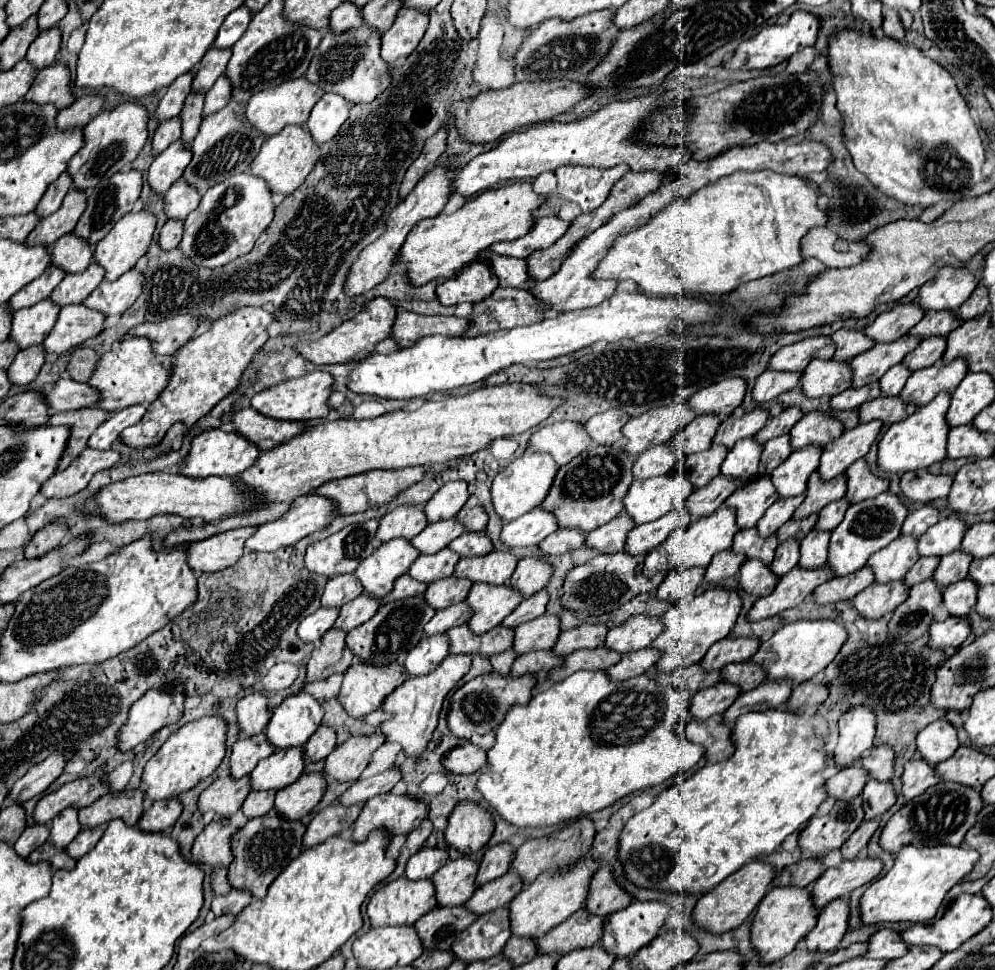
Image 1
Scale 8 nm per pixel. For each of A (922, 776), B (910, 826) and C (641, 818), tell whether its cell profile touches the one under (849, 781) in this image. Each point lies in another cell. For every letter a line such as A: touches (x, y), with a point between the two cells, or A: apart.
A: apart
B: apart
C: touches (826, 788)

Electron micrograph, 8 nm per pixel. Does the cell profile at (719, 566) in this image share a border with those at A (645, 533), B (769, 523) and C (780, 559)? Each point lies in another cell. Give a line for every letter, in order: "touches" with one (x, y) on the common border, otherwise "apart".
A: apart
B: apart
C: apart

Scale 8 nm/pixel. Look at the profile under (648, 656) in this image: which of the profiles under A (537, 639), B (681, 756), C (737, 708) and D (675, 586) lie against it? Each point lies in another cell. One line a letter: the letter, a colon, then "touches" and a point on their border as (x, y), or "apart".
A: apart
B: touches (624, 679)
C: apart
D: apart

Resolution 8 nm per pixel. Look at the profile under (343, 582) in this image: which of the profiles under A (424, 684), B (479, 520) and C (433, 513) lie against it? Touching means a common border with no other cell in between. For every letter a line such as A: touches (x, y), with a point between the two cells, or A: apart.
A: apart
B: apart
C: apart

